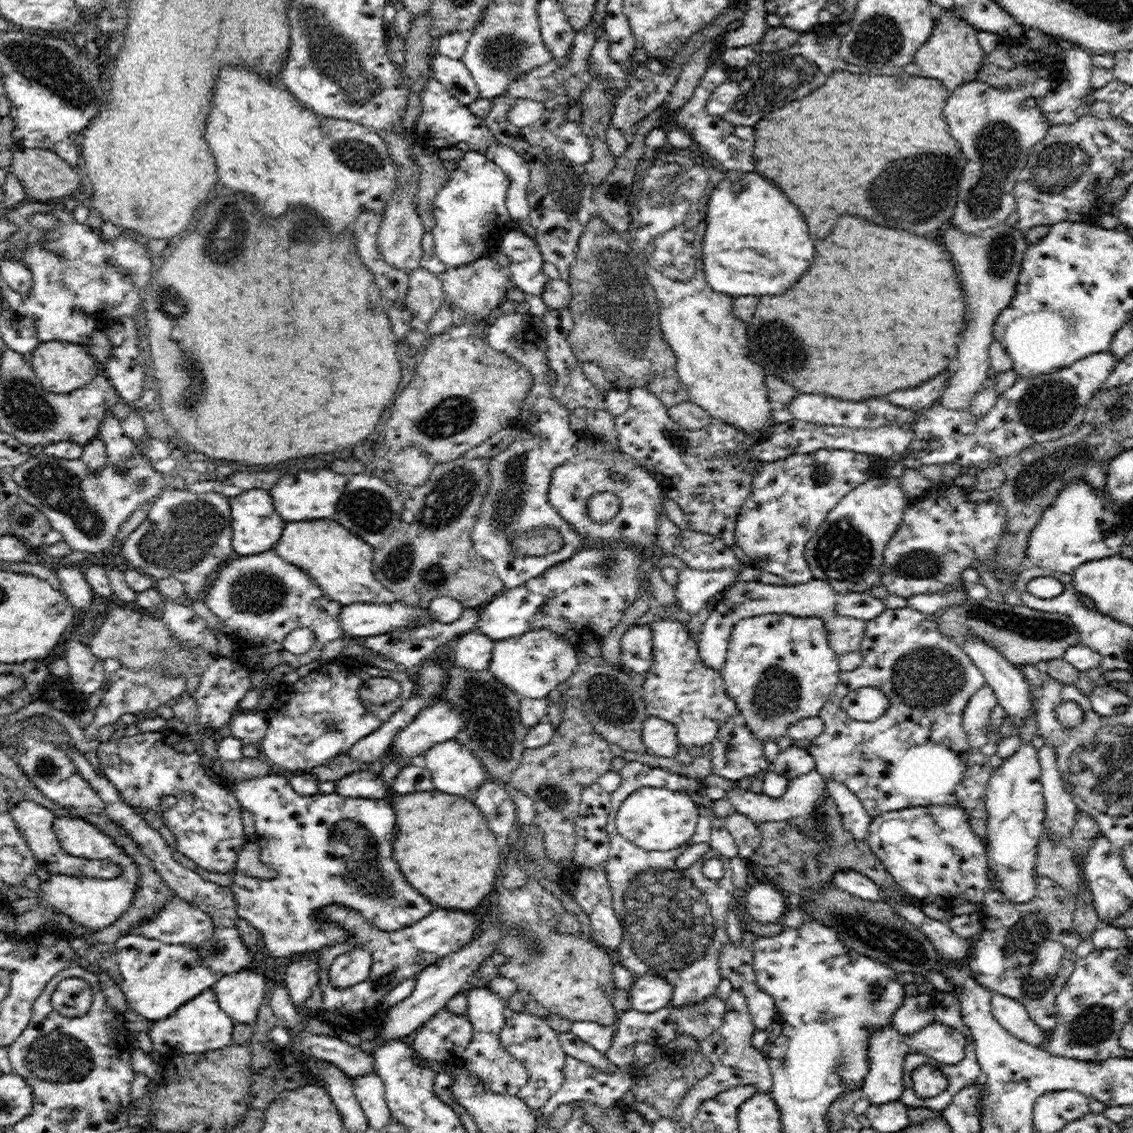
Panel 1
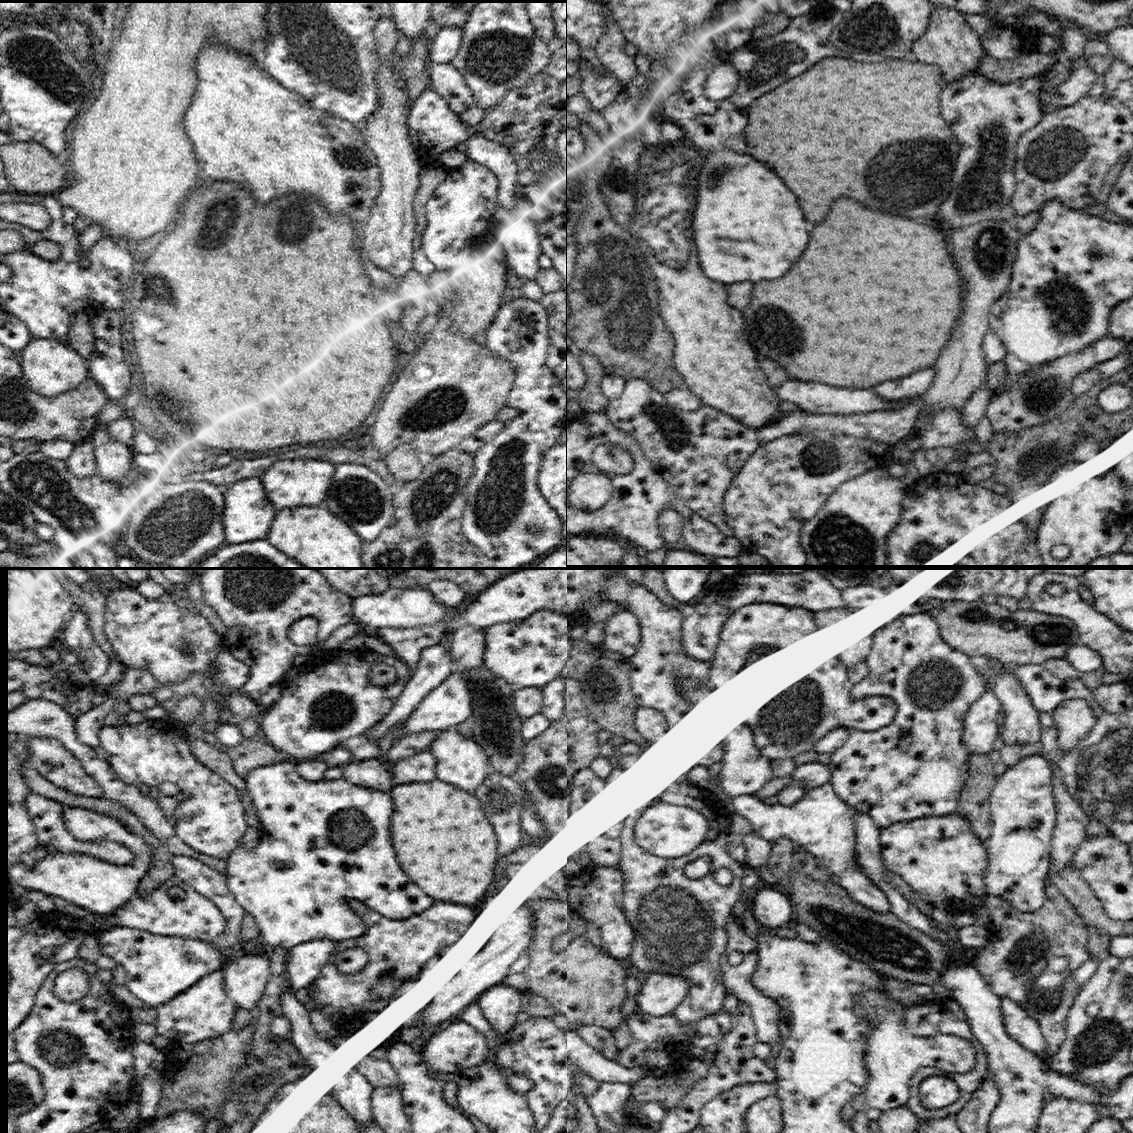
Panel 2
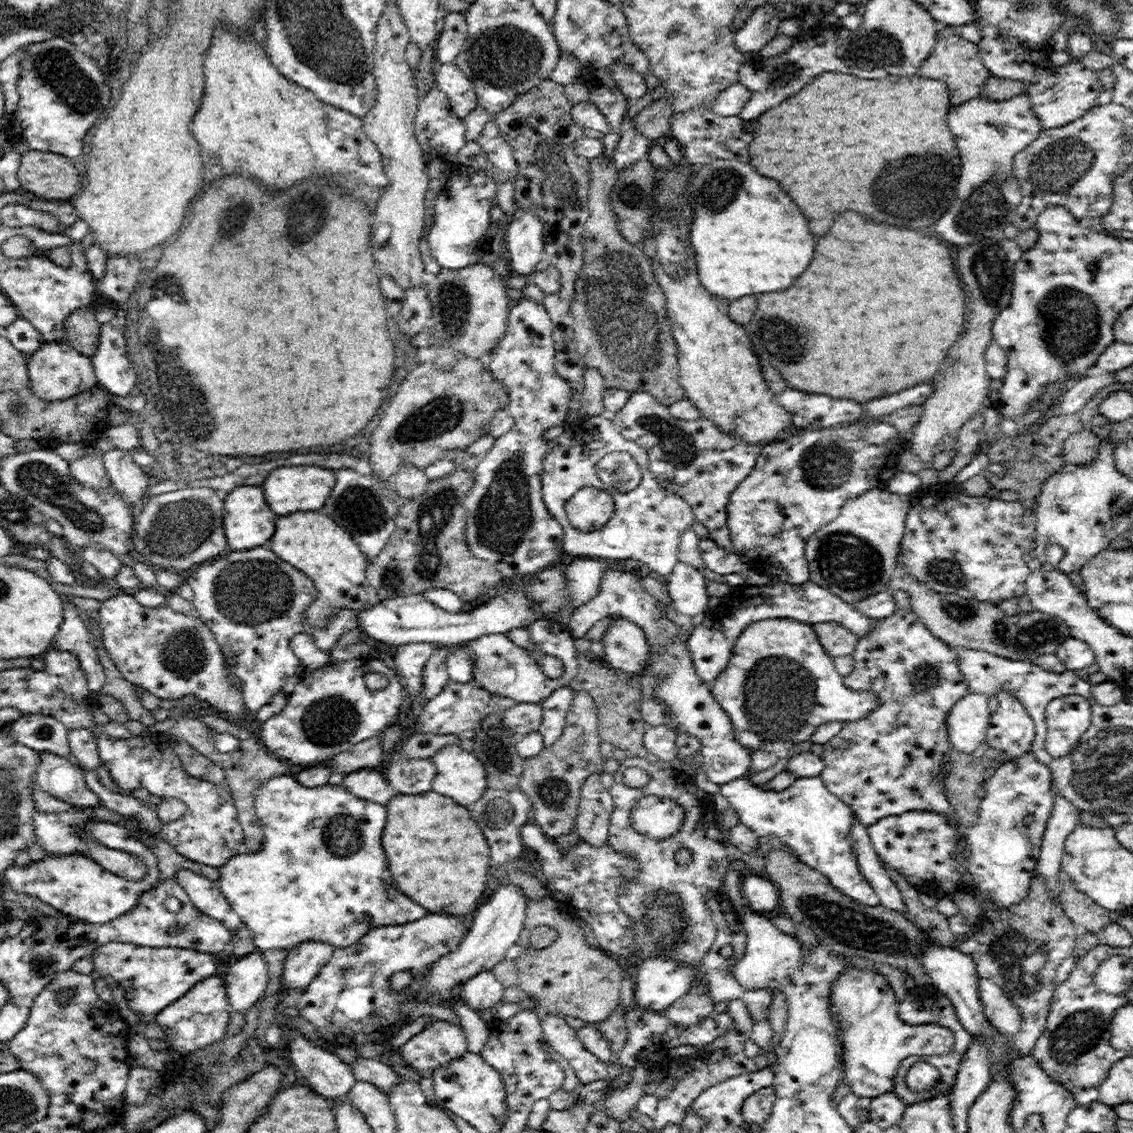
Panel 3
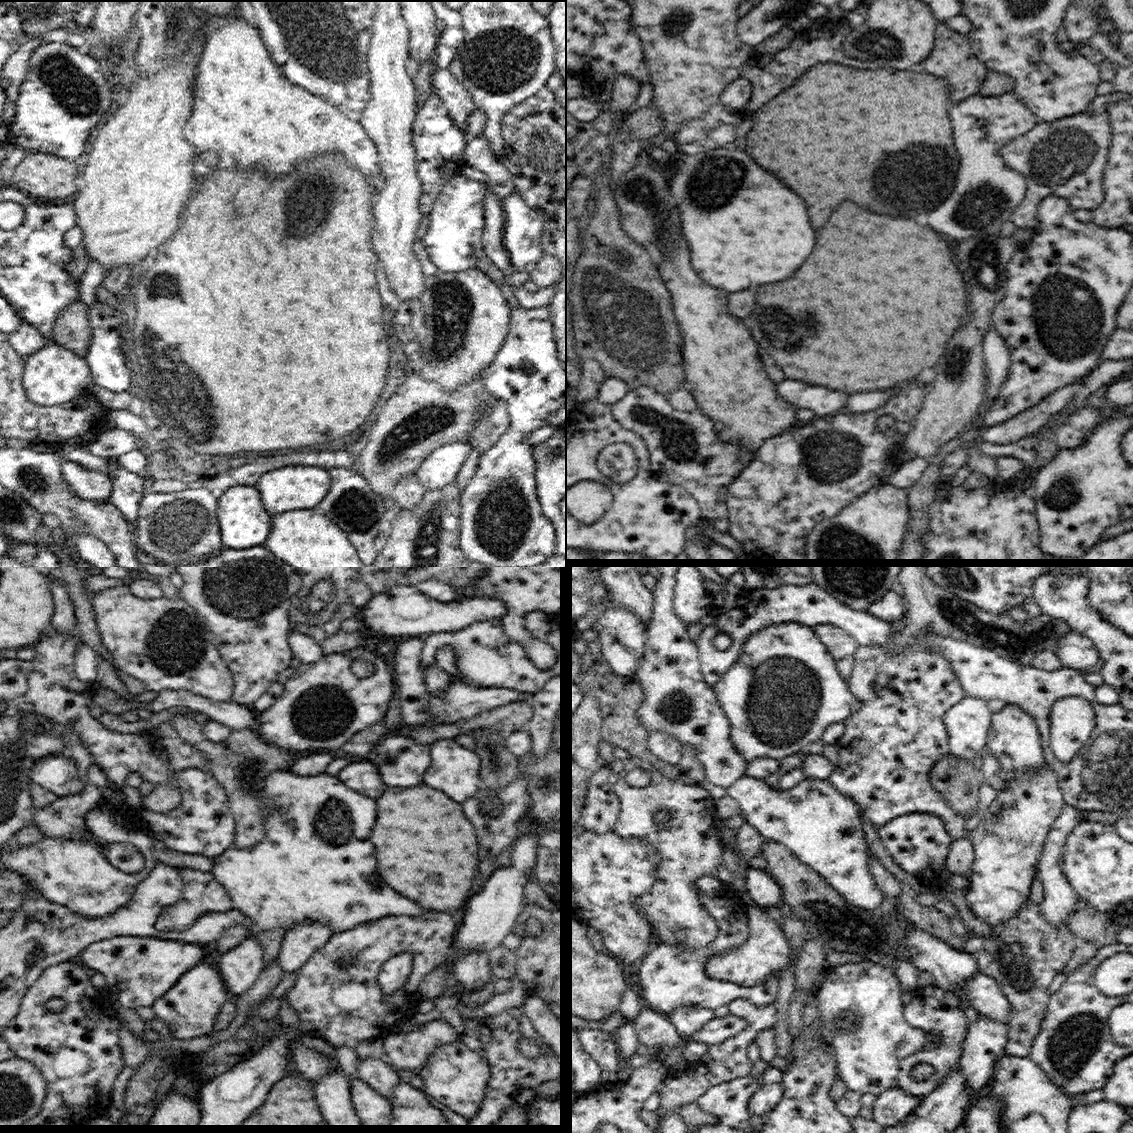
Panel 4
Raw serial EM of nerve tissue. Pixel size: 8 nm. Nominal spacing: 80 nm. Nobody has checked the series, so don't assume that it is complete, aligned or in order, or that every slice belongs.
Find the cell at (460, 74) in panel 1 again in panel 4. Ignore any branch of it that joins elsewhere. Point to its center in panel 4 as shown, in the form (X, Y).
(460, 102)

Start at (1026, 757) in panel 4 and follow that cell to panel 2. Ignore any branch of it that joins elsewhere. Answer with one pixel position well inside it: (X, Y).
(1022, 724)

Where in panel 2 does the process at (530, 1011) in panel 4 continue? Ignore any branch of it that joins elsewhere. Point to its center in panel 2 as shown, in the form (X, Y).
(582, 1056)

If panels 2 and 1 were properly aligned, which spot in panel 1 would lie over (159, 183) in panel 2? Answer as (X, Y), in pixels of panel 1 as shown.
(172, 188)

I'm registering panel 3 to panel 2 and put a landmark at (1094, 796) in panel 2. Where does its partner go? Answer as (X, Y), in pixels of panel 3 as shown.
(1087, 791)

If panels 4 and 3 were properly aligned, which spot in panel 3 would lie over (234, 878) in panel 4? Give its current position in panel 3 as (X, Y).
(241, 886)

